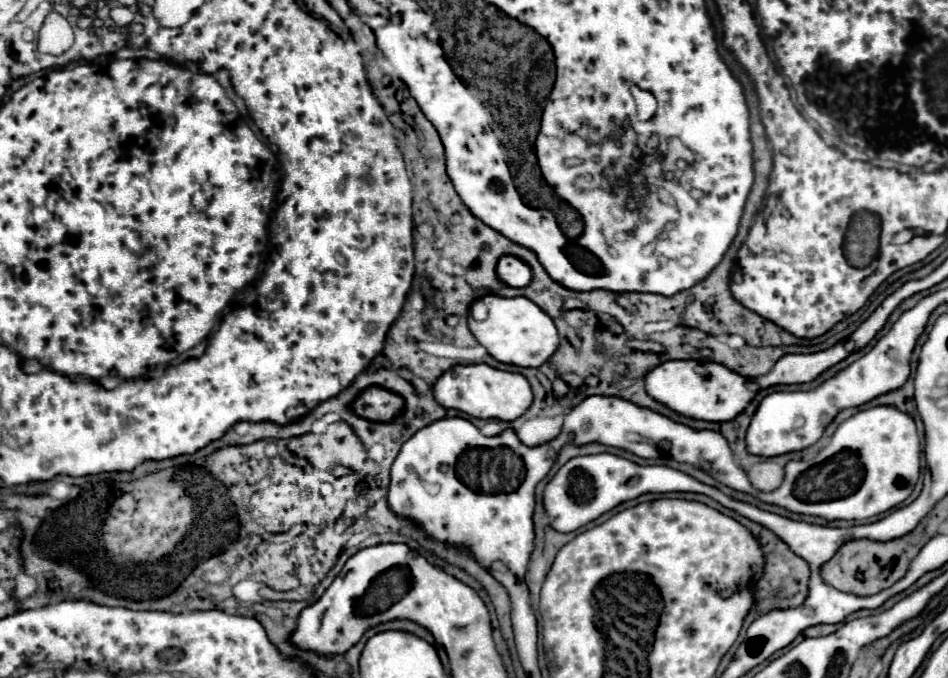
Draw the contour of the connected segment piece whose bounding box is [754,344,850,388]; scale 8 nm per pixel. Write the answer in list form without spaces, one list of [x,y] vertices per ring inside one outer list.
[[[836,344],[836,346],[832,346],[824,352],[816,352],[816,354],[786,354],[776,362],[776,366],[768,374],[754,378],[754,382],[760,388],[770,388],[776,384],[812,382],[828,368],[842,362],[848,354],[850,352],[844,348],[844,344]]]

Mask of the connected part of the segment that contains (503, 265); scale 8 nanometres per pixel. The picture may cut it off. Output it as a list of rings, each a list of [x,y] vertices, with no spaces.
[[[502,256],[498,260],[498,268],[496,268],[496,274],[498,278],[508,284],[508,286],[514,286],[514,288],[524,288],[530,284],[532,280],[532,270],[530,266],[516,258],[516,256]]]

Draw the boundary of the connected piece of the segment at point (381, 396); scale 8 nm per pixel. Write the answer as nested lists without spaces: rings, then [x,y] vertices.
[[[370,386],[362,390],[358,398],[352,402],[352,412],[368,420],[388,422],[402,412],[402,406],[404,406],[404,400],[398,394],[384,390],[380,386]]]

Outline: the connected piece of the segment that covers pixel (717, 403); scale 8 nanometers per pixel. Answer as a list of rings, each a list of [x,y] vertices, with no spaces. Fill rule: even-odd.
[[[696,360],[662,362],[644,376],[646,392],[654,400],[666,404],[668,408],[688,418],[708,420],[708,422],[734,420],[753,400],[756,392],[748,388],[748,378],[724,368],[719,363],[706,362],[705,367],[707,370],[704,370],[704,364],[696,364]]]

